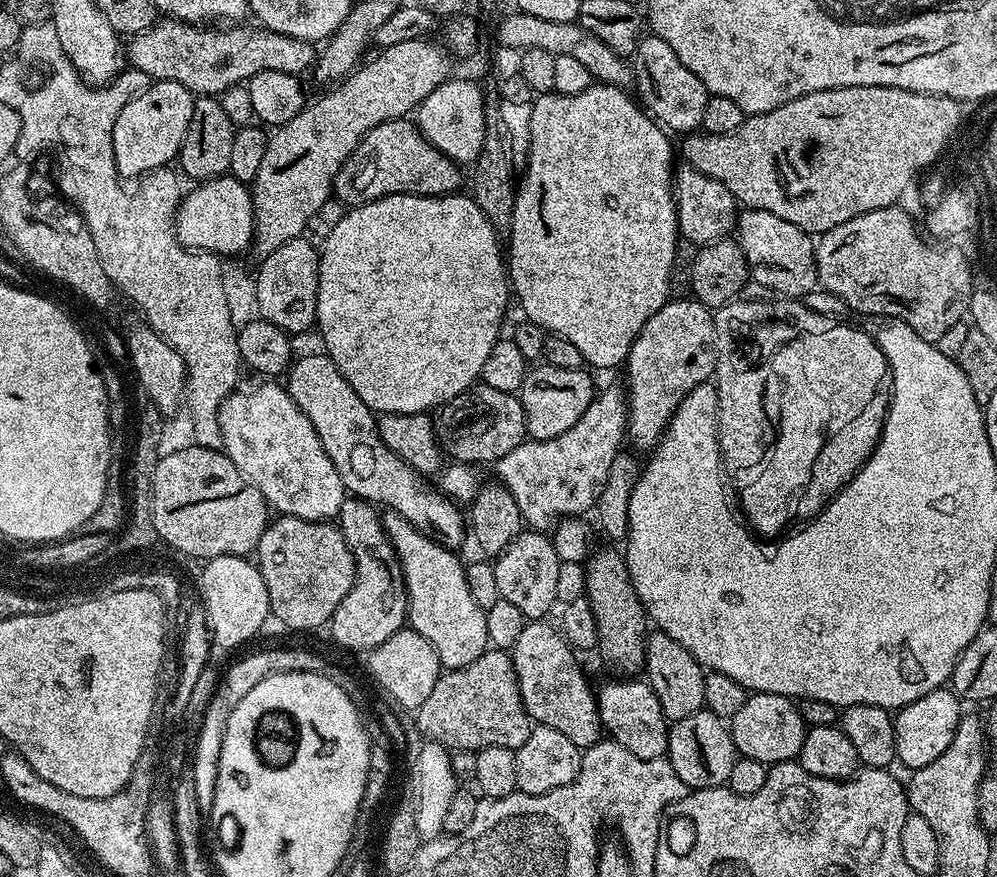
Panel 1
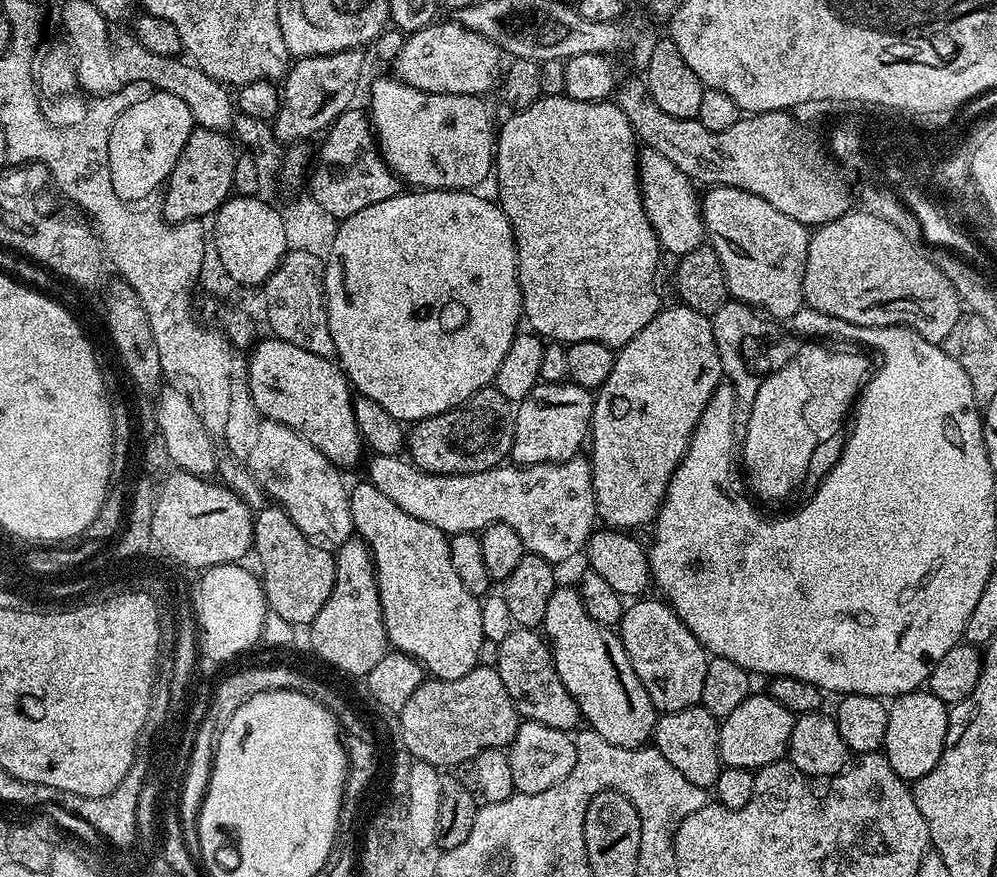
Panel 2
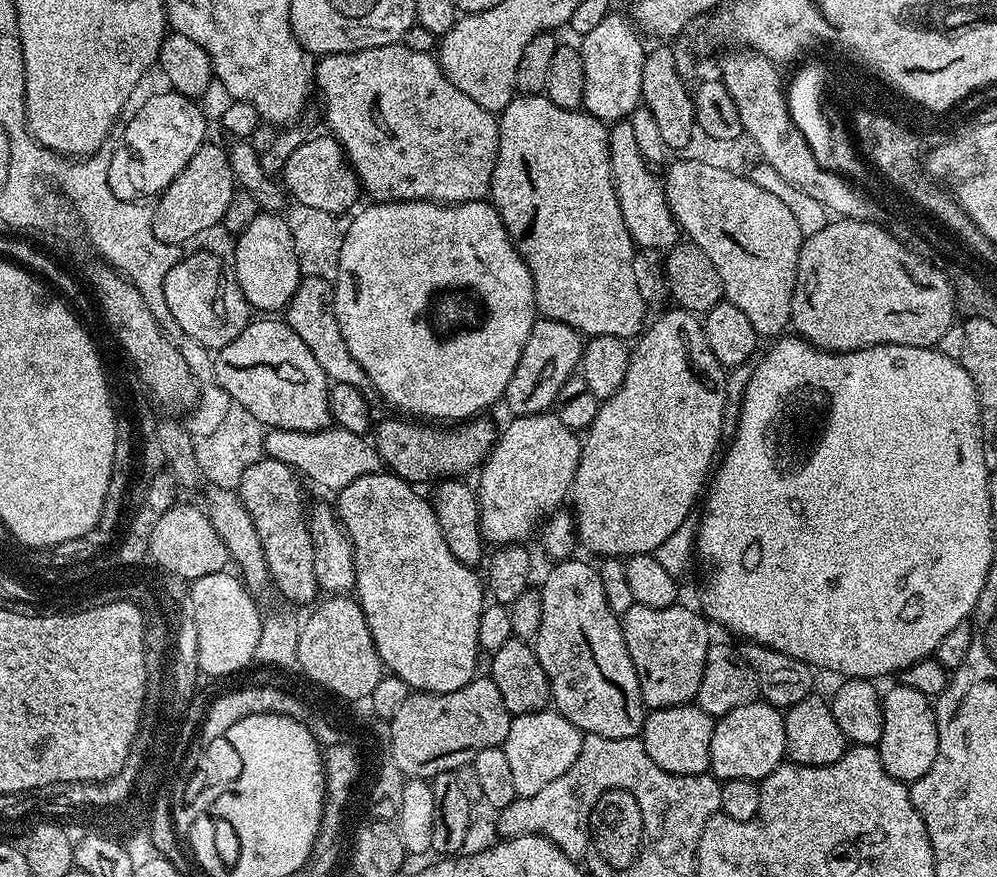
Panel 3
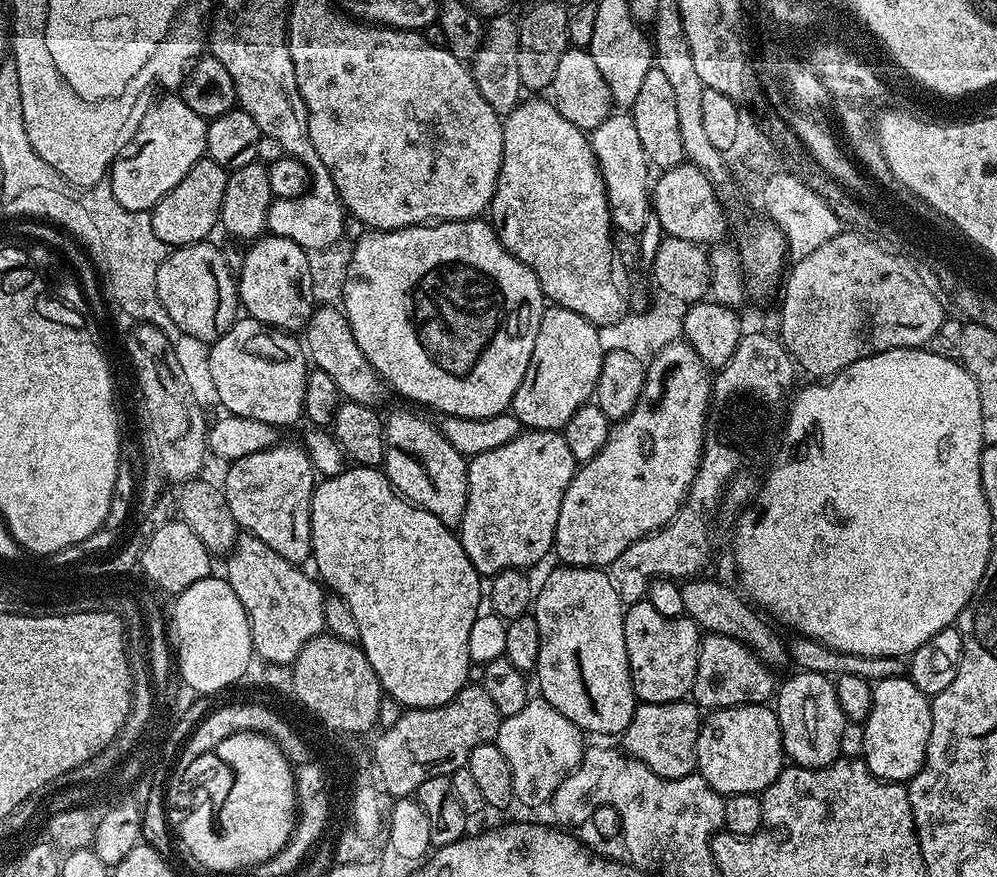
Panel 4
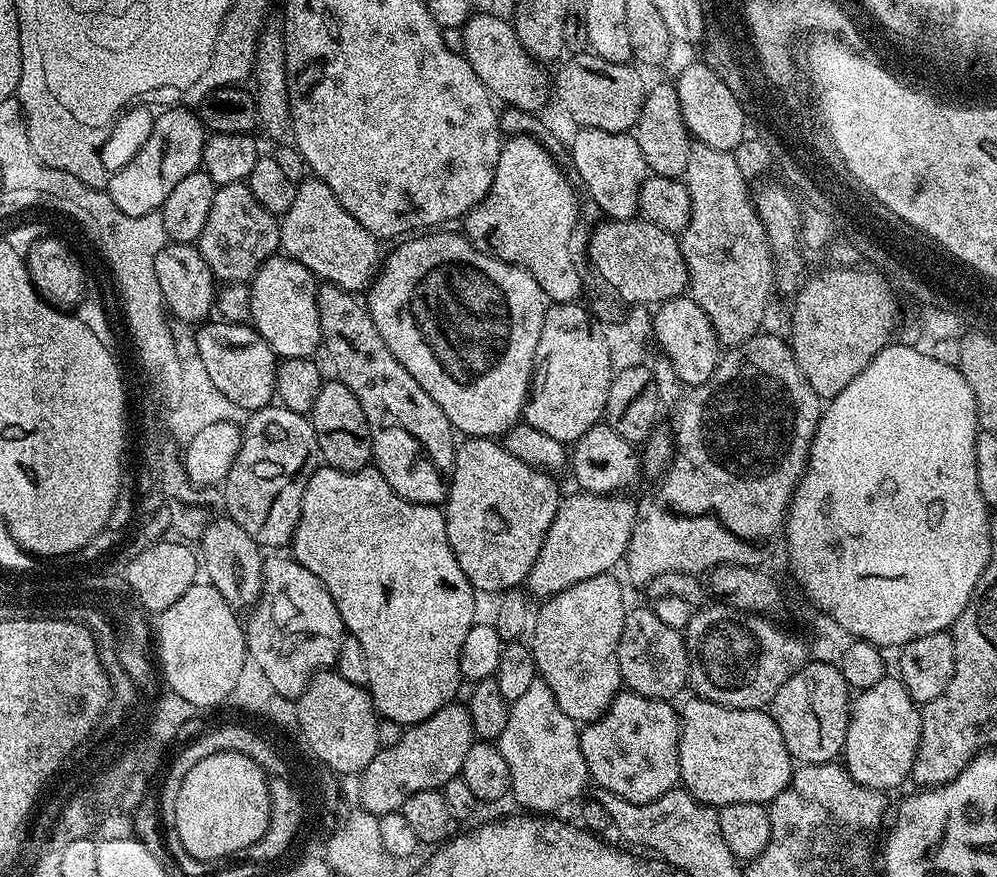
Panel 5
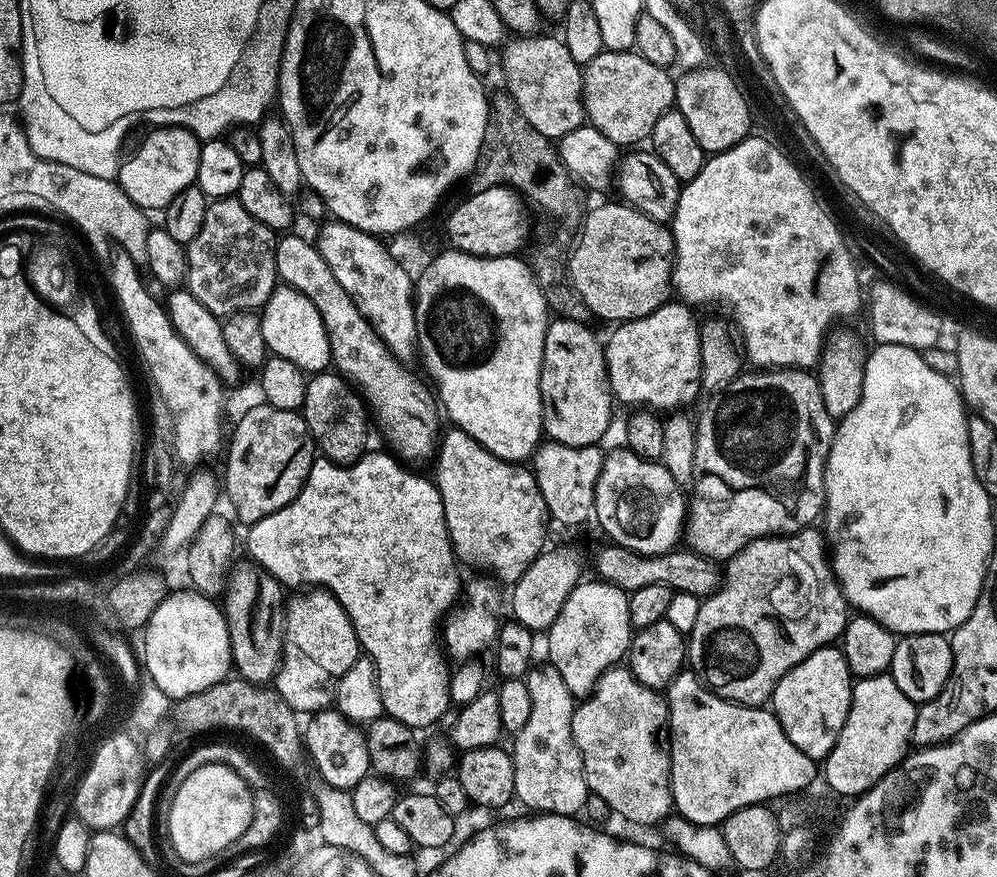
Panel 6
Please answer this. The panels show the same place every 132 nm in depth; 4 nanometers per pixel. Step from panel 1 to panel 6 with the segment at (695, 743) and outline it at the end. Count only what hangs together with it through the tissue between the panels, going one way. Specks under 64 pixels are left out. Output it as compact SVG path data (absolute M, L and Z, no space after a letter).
M617 666L606 670L606 674L602 674L602 678L596 683L596 689L588 696L583 697L576 704L576 709L572 715L572 733L574 734L574 742L578 746L578 750L582 754L582 762L584 763L584 777L588 783L588 790L591 795L602 798L606 801L606 806L610 806L610 810L617 816L621 816L624 820L629 820L632 824L656 824L668 819L673 811L672 807L672 775L670 774L670 758L666 751L665 745L662 743L662 733L665 731L668 723L668 702L667 699L657 689L650 686L644 686L642 682L638 682L638 678L634 676L631 669L627 666Z

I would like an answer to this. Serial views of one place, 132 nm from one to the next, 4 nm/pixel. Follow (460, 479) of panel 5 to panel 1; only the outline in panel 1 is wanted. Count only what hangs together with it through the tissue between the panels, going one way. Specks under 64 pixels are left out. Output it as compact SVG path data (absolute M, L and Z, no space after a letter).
M547 362L533 367L525 376L519 390L522 410L526 418L528 436L533 440L558 438L558 434L566 434L582 414L586 414L586 406L590 406L594 395L592 380L584 368L574 370L558 370L558 366Z

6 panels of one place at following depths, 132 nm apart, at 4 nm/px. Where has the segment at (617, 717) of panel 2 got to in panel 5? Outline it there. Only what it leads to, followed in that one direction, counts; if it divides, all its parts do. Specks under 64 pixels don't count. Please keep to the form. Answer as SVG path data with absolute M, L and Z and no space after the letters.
M605 574L595 576L594 578L586 578L586 582L578 582L558 594L547 597L541 603L544 605L538 608L538 611L535 613L534 623L530 629L530 647L534 654L534 662L536 663L539 679L544 680L546 686L550 686L550 690L558 702L558 706L562 706L562 714L566 714L570 719L577 722L591 722L604 715L611 706L612 699L616 697L617 692L621 691L622 688L620 671L618 670L618 642L622 638L622 622L624 621L626 603L624 604L624 592L620 589L620 584L614 577L615 575Z

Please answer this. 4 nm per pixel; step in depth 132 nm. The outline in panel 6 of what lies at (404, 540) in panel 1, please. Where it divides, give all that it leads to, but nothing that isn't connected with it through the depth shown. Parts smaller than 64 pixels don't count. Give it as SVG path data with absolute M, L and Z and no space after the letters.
M365 451L364 455L354 461L353 464L336 464L332 460L317 459L297 496L286 506L282 506L282 510L278 510L274 514L266 514L266 518L254 522L247 529L248 552L250 554L248 556L253 564L256 564L259 568L264 568L285 589L323 588L325 592L330 592L336 596L354 626L356 636L360 639L361 649L372 659L374 666L378 670L378 686L382 694L385 713L393 716L395 720L402 722L406 726L423 730L423 728L430 727L431 724L438 723L447 714L448 708L450 709L450 667L448 668L449 661L438 643L438 629L441 627L445 617L453 611L457 601L461 599L461 565L457 561L456 551L452 548L452 539L446 526L446 514L442 510L442 494L436 489L435 483L429 477L427 480L426 477L419 476L416 473L419 471L405 466L391 451L372 451Z

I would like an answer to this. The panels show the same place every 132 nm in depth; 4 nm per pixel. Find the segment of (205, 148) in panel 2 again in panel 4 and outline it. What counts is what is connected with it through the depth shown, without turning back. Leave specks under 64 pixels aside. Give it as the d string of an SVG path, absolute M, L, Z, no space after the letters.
M207 158L194 162L186 178L170 190L151 209L150 215L154 234L162 238L170 246L183 246L185 244L199 244L207 241L212 231L217 231L220 223L220 211L222 210L222 198L226 195L226 182L228 181L229 169L218 166L218 162Z

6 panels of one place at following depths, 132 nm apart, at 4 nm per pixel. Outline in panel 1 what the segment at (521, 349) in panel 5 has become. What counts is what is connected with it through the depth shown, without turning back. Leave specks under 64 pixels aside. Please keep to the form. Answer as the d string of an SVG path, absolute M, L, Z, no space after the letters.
M403 192L371 200L369 204L349 207L345 212L348 213L329 230L328 237L324 240L324 248L322 244L319 249L320 273L315 327L320 328L320 336L324 339L323 351L332 359L334 366L338 366L342 378L346 378L346 382L354 386L354 394L358 394L358 398L362 398L362 402L366 402L366 406L373 412L431 413L449 404L454 397L462 395L480 380L482 366L486 366L490 350L494 350L496 341L501 339L500 327L503 326L504 315L508 312L508 296L510 300L510 281L501 237L487 220L486 214L476 205L473 197L468 194L407 196Z

